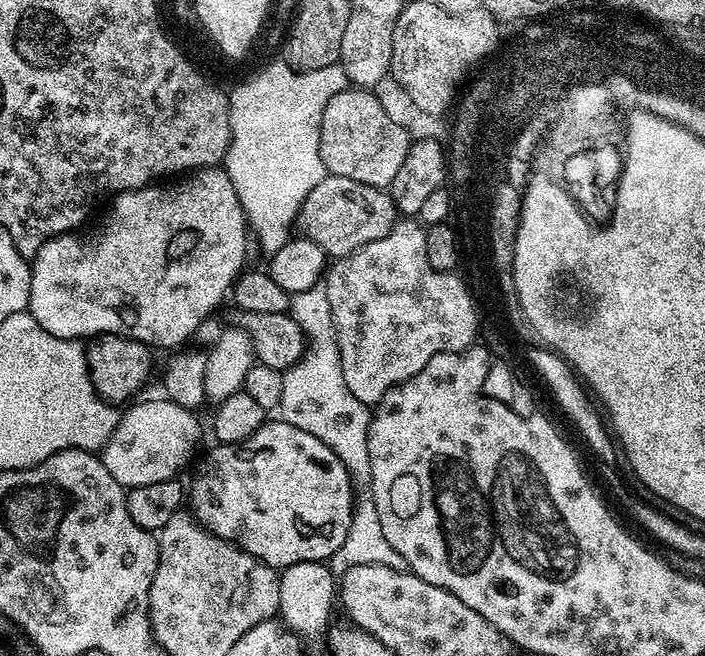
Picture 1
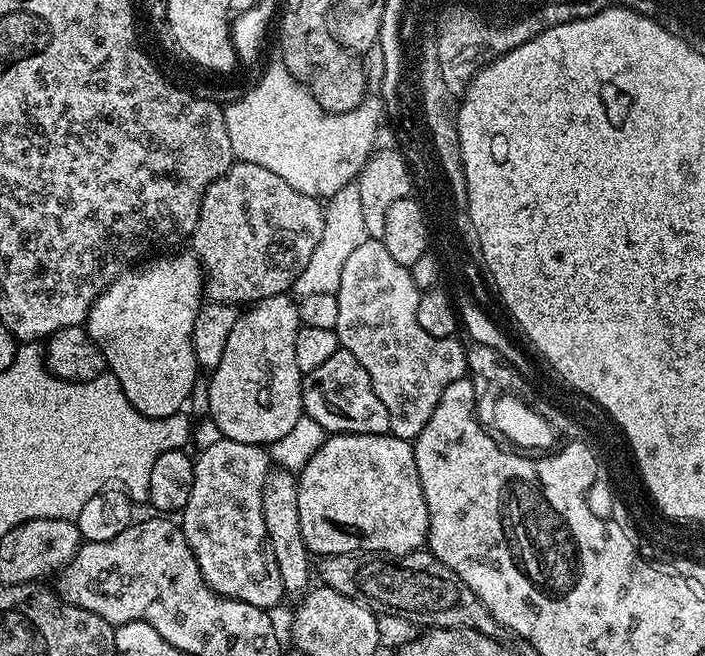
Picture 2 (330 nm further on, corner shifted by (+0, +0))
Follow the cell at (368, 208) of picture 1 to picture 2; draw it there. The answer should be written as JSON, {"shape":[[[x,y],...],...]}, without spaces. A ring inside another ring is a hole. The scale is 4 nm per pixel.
{"shape":[[[245,160],[233,163],[206,190],[200,203],[198,226],[194,226],[190,237],[191,251],[204,269],[207,299],[218,304],[251,306],[257,300],[285,295],[298,274],[306,270],[306,262],[310,262],[323,229],[324,204],[317,197],[294,190],[290,182],[282,182],[266,166],[254,166]]]}

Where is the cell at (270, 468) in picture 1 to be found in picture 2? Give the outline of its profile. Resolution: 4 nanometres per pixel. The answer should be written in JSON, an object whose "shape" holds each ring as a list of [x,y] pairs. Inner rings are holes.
{"shape":[[[332,434],[325,439],[324,445],[306,462],[306,466],[298,474],[298,522],[302,522],[302,538],[306,542],[309,553],[313,557],[337,556],[351,552],[379,552],[385,556],[405,556],[425,547],[428,539],[428,511],[426,498],[422,494],[422,482],[418,478],[418,466],[414,462],[414,450],[409,441],[391,434]]]}

